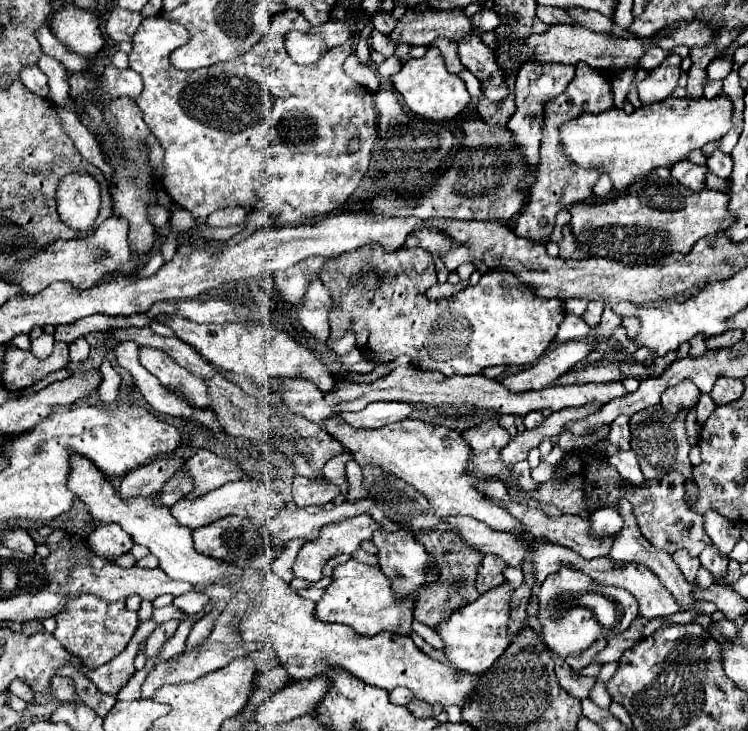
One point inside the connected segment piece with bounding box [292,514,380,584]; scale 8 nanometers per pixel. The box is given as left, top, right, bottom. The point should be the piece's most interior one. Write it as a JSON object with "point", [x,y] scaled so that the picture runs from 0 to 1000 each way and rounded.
{"point":[461,733]}

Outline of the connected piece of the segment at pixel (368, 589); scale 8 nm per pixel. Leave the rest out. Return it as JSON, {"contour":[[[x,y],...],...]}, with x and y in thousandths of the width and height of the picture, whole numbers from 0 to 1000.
{"contour":[[[476,766],[452,772],[444,780],[444,796],[436,804],[436,813],[422,824],[420,845],[430,851],[455,851],[471,856],[481,870],[503,870],[508,865],[524,867],[548,867],[553,824],[551,818],[529,821],[524,810],[524,796],[508,782],[505,774],[492,774]]]}

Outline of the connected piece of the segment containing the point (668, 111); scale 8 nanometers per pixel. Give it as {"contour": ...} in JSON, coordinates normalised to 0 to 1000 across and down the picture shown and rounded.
{"contour":[[[971,131],[955,137],[890,134],[877,142],[850,148],[845,156],[837,156],[832,148],[816,148],[802,156],[781,153],[770,164],[751,170],[749,197],[754,213],[765,224],[786,233],[802,233],[802,238],[818,244],[821,263],[832,265],[853,241],[866,238],[880,227],[898,227],[906,219],[914,219],[928,202],[963,192],[976,175],[979,140]]]}

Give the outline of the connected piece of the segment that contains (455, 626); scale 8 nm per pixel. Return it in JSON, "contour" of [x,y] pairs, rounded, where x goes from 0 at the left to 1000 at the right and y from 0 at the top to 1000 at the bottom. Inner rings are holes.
{"contour":[[[676,796],[666,804],[658,804],[655,810],[644,813],[644,815],[639,815],[639,821],[634,821],[631,826],[612,832],[610,837],[604,837],[604,843],[599,848],[594,848],[583,856],[583,865],[594,881],[591,892],[610,914],[615,914],[623,922],[644,922],[679,886],[679,881],[684,876],[679,867],[682,815],[684,815],[684,804]]]}

